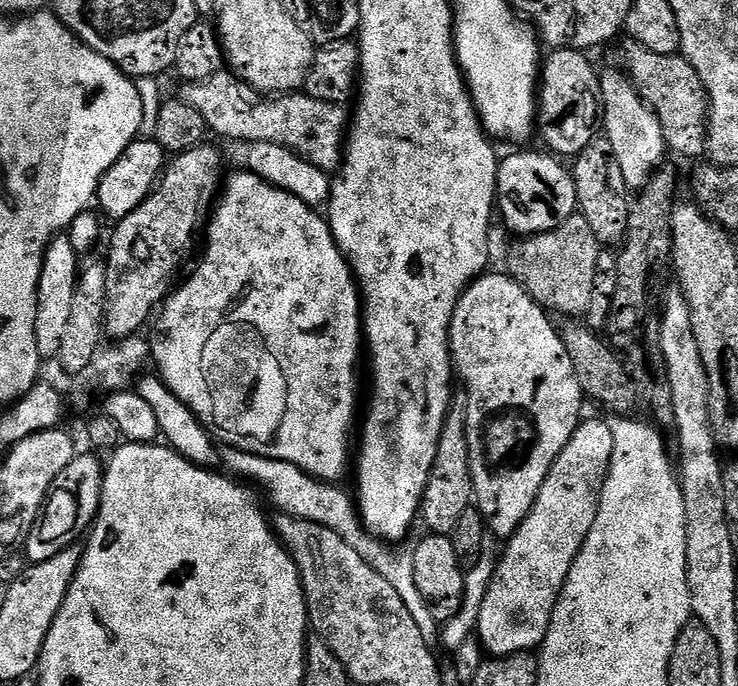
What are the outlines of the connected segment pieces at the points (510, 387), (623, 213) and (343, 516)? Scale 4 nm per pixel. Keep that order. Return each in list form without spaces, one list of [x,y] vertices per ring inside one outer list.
[[[485,274],[473,280],[468,289],[460,295],[452,315],[450,347],[453,361],[458,362],[459,375],[460,372],[464,375],[463,383],[466,388],[478,388],[478,394],[482,394],[482,398],[490,398],[486,402],[488,408],[516,404],[518,424],[526,424],[526,418],[530,418],[530,426],[536,428],[536,438],[542,436],[538,448],[564,448],[582,420],[581,387],[576,380],[576,371],[570,362],[570,354],[562,342],[557,325],[551,324],[548,318],[549,313],[536,303],[517,280],[507,274]]]
[[[597,138],[582,150],[574,160],[576,177],[576,203],[579,215],[590,222],[597,240],[604,246],[620,246],[625,243],[628,232],[628,219],[632,212],[628,209],[630,191],[623,178],[622,169],[614,154],[614,146],[605,138]]]
[[[223,445],[219,449],[219,461],[231,475],[247,480],[246,478],[260,484],[269,494],[271,500],[283,515],[300,517],[306,521],[316,522],[319,525],[332,529],[336,534],[349,543],[355,551],[378,574],[382,575],[390,582],[390,586],[398,591],[402,597],[402,602],[413,615],[414,622],[422,633],[428,647],[434,648],[441,641],[441,625],[433,616],[429,604],[422,597],[421,590],[418,589],[417,582],[414,581],[414,555],[417,554],[418,546],[423,540],[421,533],[411,533],[404,540],[392,547],[381,537],[368,531],[363,525],[363,520],[359,514],[357,501],[344,491],[338,489],[337,485],[329,481],[319,481],[315,476],[304,472],[300,467],[294,466],[285,460],[271,459],[266,454],[254,454],[255,451],[249,449],[236,448],[232,445]]]

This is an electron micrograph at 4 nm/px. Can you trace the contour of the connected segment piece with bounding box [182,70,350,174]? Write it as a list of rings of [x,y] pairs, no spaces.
[[[222,70],[205,80],[185,83],[183,87],[182,99],[204,116],[213,133],[217,132],[228,140],[248,140],[249,145],[262,142],[285,144],[292,152],[299,153],[304,160],[329,174],[335,173],[343,161],[350,136],[350,112],[345,105],[322,102],[307,94],[257,98],[253,89],[231,70]]]

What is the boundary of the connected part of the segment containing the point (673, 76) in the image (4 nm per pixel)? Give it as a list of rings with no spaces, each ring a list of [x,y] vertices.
[[[635,42],[629,43],[627,75],[640,90],[646,90],[646,100],[658,110],[666,145],[674,153],[694,158],[704,152],[707,127],[704,125],[710,112],[708,92],[693,64],[683,55],[654,54]]]

